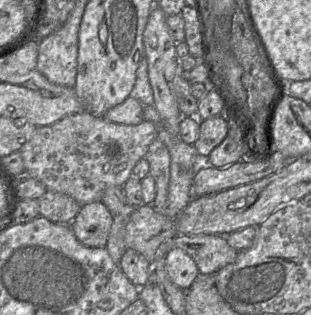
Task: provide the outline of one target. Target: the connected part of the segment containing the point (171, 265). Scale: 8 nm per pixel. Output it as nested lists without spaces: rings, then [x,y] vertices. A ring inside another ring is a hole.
[[[173,248],[166,254],[165,268],[171,281],[184,291],[200,274],[193,258],[181,248]]]

